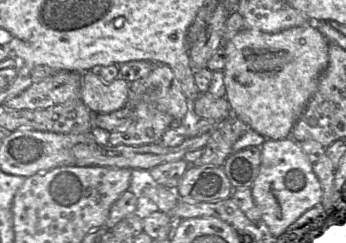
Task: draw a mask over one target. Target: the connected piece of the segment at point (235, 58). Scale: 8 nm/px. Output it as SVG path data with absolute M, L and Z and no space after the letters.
M308 23L277 33L246 28L226 41L224 48L227 53L227 62L223 70L225 98L231 105L233 115L266 139L289 138L293 126L305 111L318 87L319 79L328 65L329 41L327 38L318 30L315 23Z

